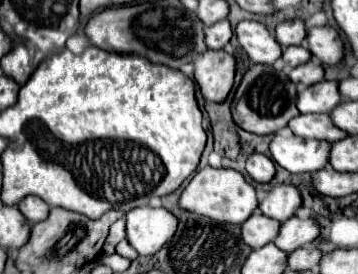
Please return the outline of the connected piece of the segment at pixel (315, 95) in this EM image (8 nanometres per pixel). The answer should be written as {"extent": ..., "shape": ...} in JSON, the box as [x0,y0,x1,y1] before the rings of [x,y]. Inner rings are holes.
{"extent":[297,81,341,113],"shape":[[[321,81],[309,85],[297,95],[297,109],[301,113],[329,113],[341,103],[337,81]]]}

